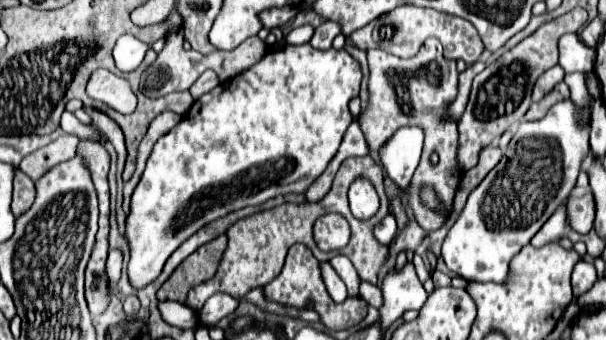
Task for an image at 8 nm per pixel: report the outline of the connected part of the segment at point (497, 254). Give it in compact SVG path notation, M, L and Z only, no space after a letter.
M572 100L558 102L542 120L522 122L520 126L530 126L530 130L512 138L500 164L468 196L460 218L442 244L442 258L448 270L468 282L508 282L510 260L532 240L540 224L568 200L582 162L590 154L590 128L576 124Z

